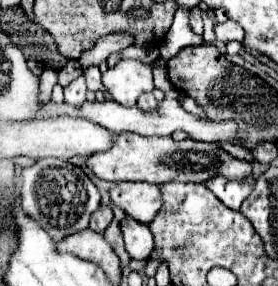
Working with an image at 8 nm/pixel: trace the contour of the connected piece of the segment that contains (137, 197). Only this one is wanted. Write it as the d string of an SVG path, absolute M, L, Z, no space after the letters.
M121 181L109 191L111 203L123 209L129 217L141 223L151 223L155 213L161 209L161 193L153 183Z

